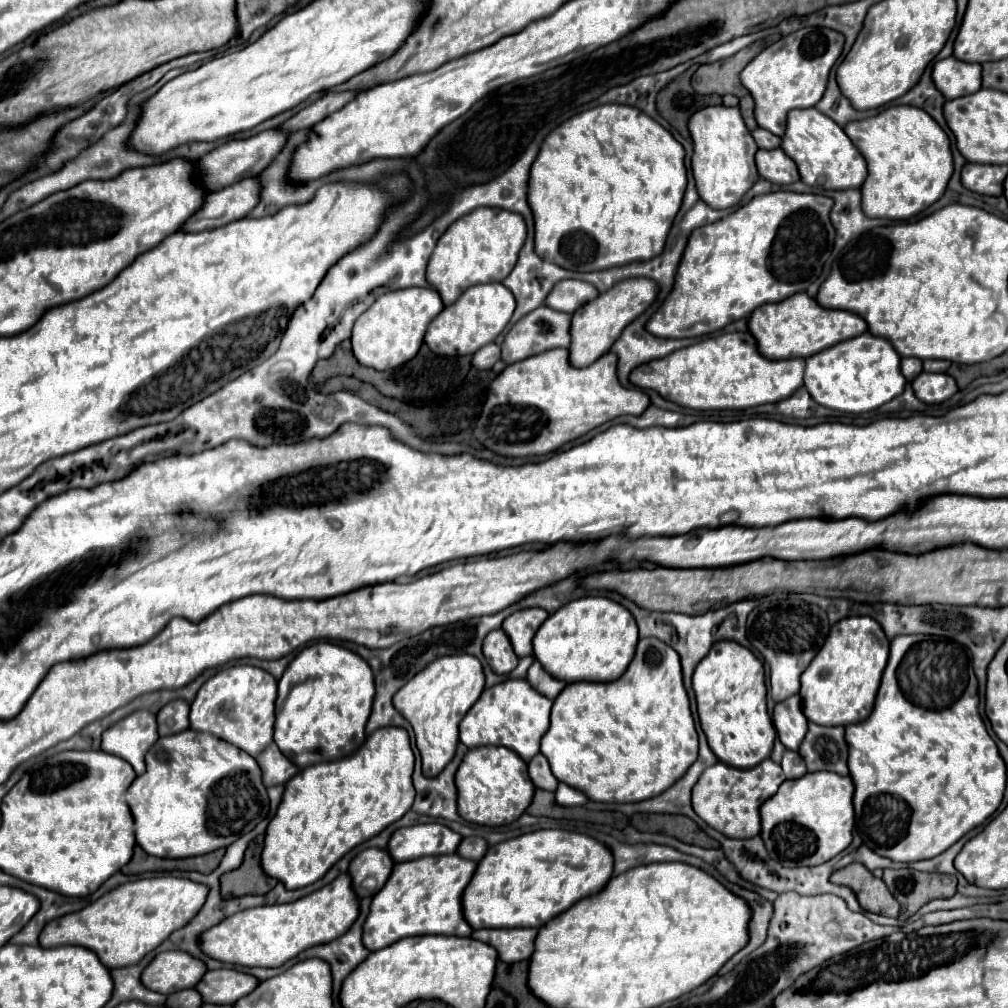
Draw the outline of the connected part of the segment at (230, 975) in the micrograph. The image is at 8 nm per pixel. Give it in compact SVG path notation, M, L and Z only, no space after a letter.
M216 969L216 971L206 971L196 989L202 993L204 1003L232 1005L240 997L252 993L258 987L258 983L260 981L254 975L236 969Z

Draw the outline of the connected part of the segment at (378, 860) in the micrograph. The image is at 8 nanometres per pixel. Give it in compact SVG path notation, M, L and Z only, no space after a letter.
M376 847L364 849L350 863L350 875L352 875L354 889L362 891L364 889L362 883L368 877L374 877L376 879L374 893L378 893L384 887L386 879L390 877L392 867L394 867L394 861L392 861L392 857L390 857L390 853L386 849L376 849Z

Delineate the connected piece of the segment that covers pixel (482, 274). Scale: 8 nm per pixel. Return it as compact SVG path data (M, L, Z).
M496 207L476 209L474 213L454 221L440 237L434 257L430 257L426 279L438 289L444 305L452 305L472 285L504 281L518 261L518 253L526 241L526 235L528 229L522 215Z

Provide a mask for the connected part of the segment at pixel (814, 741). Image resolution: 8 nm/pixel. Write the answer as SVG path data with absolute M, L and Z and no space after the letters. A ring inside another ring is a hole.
M810 723L810 729L798 751L808 771L834 771L848 775L848 745L844 741L844 727L822 727Z

